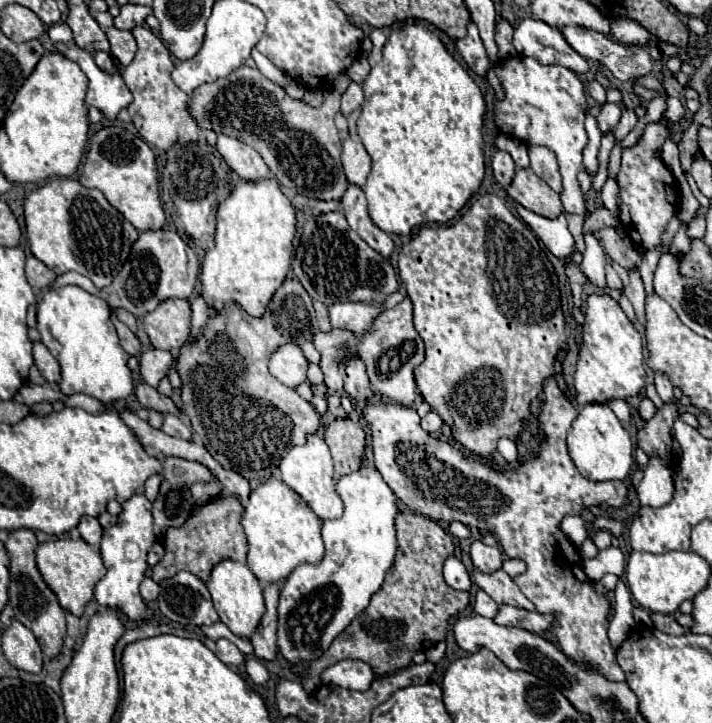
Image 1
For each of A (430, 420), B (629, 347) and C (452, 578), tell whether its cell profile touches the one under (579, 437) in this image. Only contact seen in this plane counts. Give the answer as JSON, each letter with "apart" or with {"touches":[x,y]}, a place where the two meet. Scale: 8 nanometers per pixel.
{"A":"apart","B":{"touches":[593,402]},"C":"apart"}

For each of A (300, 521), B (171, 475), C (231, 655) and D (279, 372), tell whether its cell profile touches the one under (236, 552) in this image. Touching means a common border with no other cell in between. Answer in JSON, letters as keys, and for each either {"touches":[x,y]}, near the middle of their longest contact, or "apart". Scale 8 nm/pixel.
{"A":{"touches":[245,534]},"B":{"touches":[189,514]},"C":"apart","D":"apart"}

